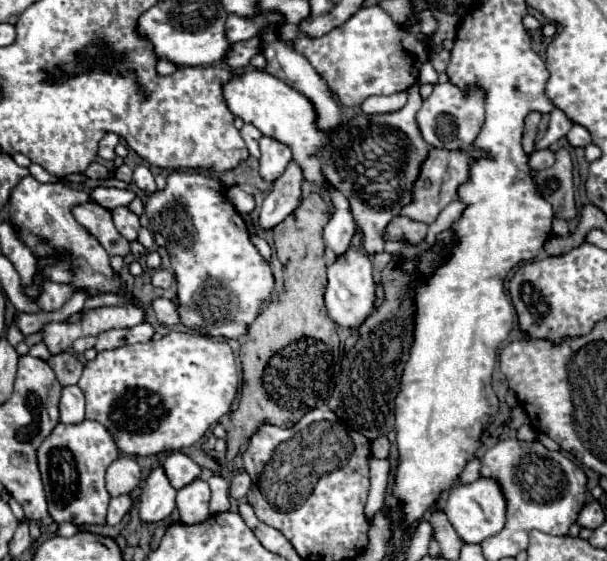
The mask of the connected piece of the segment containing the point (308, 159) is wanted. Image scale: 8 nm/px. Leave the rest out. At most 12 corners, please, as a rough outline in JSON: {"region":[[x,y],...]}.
{"region":[[265,71],[233,75],[235,117],[289,145],[309,183],[349,197],[383,251],[431,149],[415,113],[357,115],[335,135],[305,95]]}

